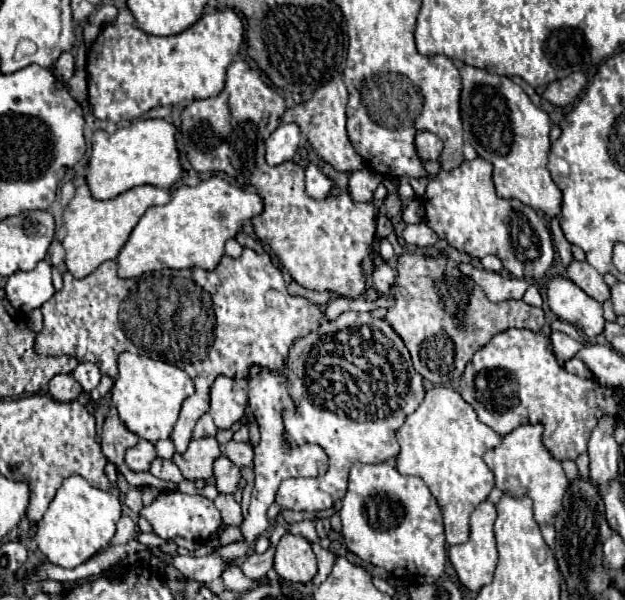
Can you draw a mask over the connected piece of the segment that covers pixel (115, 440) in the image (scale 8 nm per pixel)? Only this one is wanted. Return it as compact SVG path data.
M117 414L107 416L105 424L103 424L103 436L101 436L101 448L103 454L107 456L109 462L117 464L123 462L125 450L135 446L139 442L139 436L131 430L127 430L127 426L119 420Z

